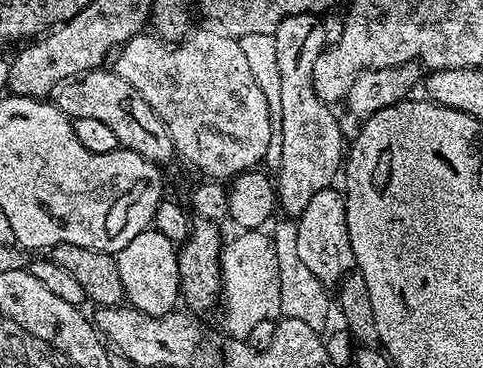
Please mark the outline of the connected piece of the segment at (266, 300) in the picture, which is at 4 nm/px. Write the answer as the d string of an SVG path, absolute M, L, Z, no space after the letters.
M245 230L221 249L219 308L225 311L225 328L233 338L247 338L259 322L277 320L280 310L279 261L272 239L261 230Z

